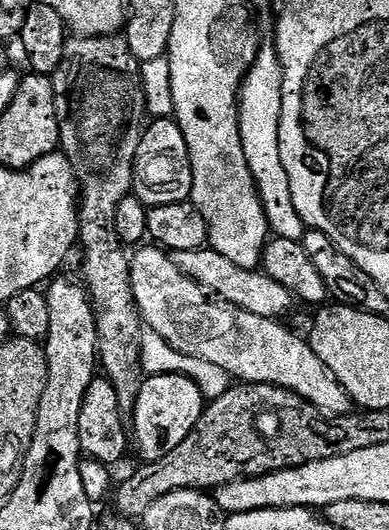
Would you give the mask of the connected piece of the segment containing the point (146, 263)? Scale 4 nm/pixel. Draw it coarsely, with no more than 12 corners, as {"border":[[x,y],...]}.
{"border":[[130,257],[136,308],[174,351],[333,417],[352,396],[305,338]]}

